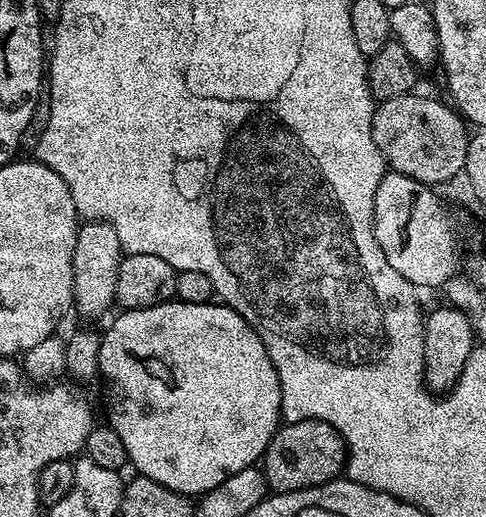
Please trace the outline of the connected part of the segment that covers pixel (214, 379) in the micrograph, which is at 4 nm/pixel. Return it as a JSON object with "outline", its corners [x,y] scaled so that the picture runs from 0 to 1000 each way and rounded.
{"outline":[[[352,578],[344,588],[327,588],[325,592],[309,592],[307,596],[267,596],[245,605],[249,611],[224,631],[222,636],[212,636],[206,654],[206,718],[204,725],[214,727],[214,750],[222,756],[222,807],[218,818],[222,826],[230,828],[243,839],[243,847],[251,847],[251,863],[259,863],[259,878],[263,880],[263,897],[270,903],[280,903],[278,911],[290,921],[309,925],[317,932],[325,932],[333,940],[342,940],[350,948],[370,952],[374,957],[389,963],[409,963],[420,954],[440,948],[440,940],[457,940],[457,932],[465,932],[465,925],[481,925],[481,917],[490,917],[498,909],[521,903],[541,884],[549,865],[556,863],[558,851],[564,847],[570,830],[580,820],[580,807],[576,803],[576,787],[580,785],[580,754],[572,739],[572,716],[564,708],[564,700],[556,700],[556,685],[547,677],[547,669],[539,662],[539,654],[531,654],[531,646],[506,623],[506,615],[498,615],[484,603],[481,598],[471,596],[459,584],[430,584],[426,588],[385,588],[366,578]]]}

